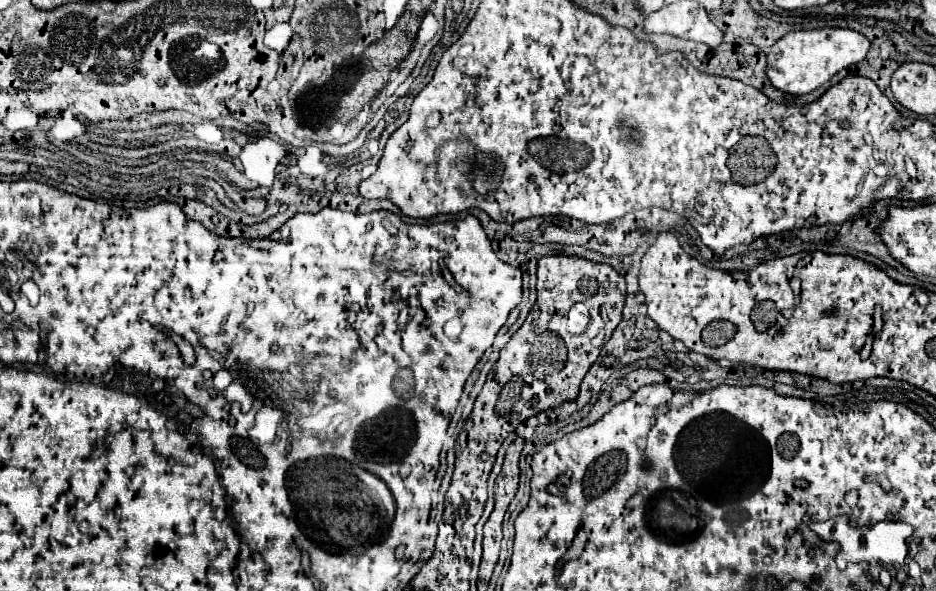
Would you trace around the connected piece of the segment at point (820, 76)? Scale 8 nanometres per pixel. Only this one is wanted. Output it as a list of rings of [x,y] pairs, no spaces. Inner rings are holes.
[[[814,29],[814,31],[792,31],[784,35],[772,49],[766,53],[766,77],[772,87],[790,95],[804,95],[826,83],[838,71],[860,63],[868,53],[870,41],[850,29]]]

